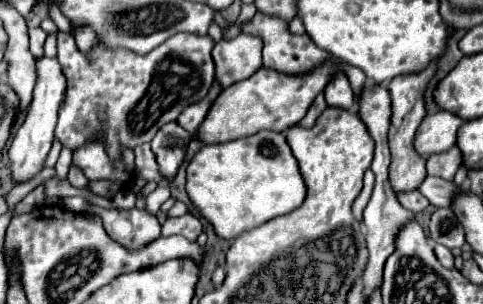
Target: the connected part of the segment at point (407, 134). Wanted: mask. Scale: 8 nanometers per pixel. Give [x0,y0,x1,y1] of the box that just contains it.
[388,60,438,192]

